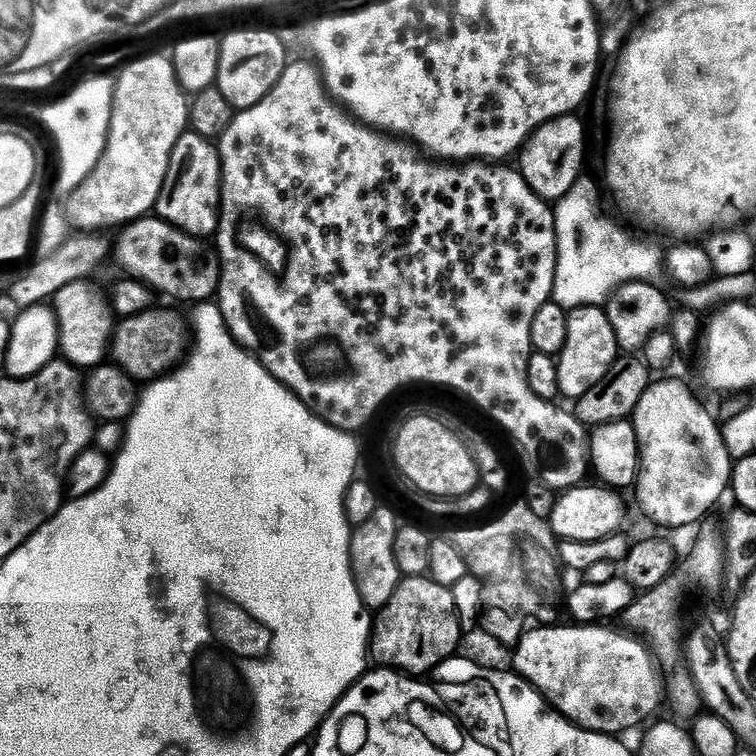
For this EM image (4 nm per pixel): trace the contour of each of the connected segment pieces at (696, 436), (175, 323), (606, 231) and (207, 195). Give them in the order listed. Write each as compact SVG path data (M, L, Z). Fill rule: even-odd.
M660 380L649 383L642 402L630 417L640 444L640 471L634 493L640 499L640 508L656 524L664 528L688 528L699 525L704 516L729 491L732 483L734 459L727 452L721 425L700 405L700 400L680 380Z
M153 306L136 316L125 316L115 325L110 356L116 367L137 382L155 382L180 367L190 348L190 328L176 312Z
M582 178L571 187L571 190L563 198L555 203L553 209L556 262L552 300L553 303L568 311L578 308L601 307L623 284L646 283L656 287L665 287L668 282L663 253L660 254L659 250L650 244L644 245L630 238L618 225L602 218L592 202L595 196L596 190L593 184L588 181L588 178Z
M189 130L182 138L178 138L174 146L168 173L154 209L155 215L191 236L215 237L220 227L221 183L217 145L211 140L203 140L197 132Z

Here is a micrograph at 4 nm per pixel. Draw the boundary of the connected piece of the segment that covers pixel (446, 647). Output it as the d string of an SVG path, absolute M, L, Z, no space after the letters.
M427 575L409 576L401 579L398 590L394 590L394 596L390 598L390 602L386 602L386 606L375 613L370 656L379 667L391 668L401 674L419 678L431 672L443 660L457 655L459 648L456 647L459 646L460 639L462 639L460 619L454 606L452 589L434 582Z

